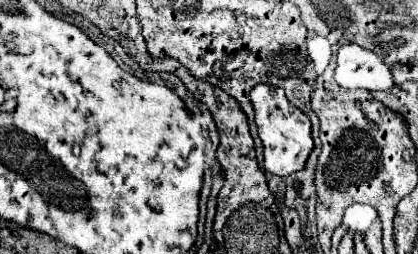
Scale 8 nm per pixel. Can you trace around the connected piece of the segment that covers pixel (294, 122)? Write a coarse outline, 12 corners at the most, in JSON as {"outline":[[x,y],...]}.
{"outline":[[282,87],[250,93],[266,171],[302,171],[312,123]]}

